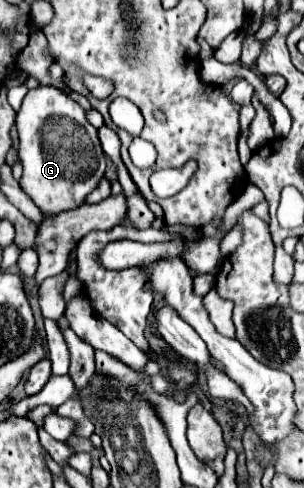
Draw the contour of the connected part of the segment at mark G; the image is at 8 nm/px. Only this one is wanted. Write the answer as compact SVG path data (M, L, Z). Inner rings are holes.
M40 85L40 87L28 91L28 95L24 97L22 107L18 111L18 117L16 117L16 125L18 125L18 135L20 135L18 157L20 157L20 163L24 165L24 175L20 179L22 191L38 205L38 209L46 217L54 217L58 213L80 207L86 201L86 197L98 187L100 179L106 173L106 155L100 147L96 127L90 125L90 121L86 119L86 111L74 99L70 99L68 93L64 93L56 87L42 87ZM48 135L56 137L56 149L42 147L42 143L46 141Z

